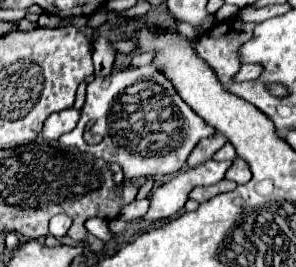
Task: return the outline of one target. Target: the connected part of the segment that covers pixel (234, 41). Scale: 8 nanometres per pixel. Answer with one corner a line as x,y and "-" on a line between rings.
235,16
225,24
217,22
195,40
197,54
217,72
217,78
223,84
227,84
241,68
237,48
253,36
253,28
253,22
243,22
239,16

